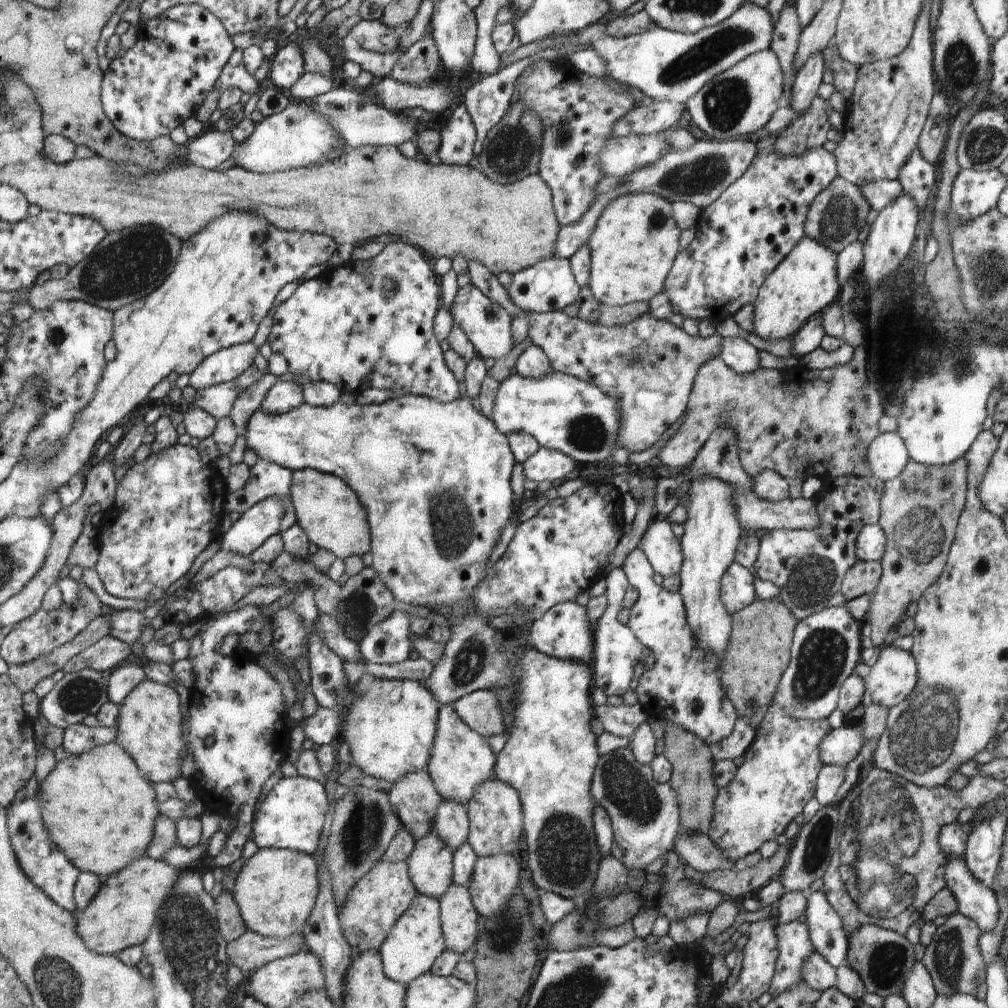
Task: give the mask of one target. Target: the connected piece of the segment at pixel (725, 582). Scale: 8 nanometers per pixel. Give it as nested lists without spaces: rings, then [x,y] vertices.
[[[735,560],[721,580],[721,599],[733,615],[748,607],[757,598],[754,591],[754,577],[750,569]]]

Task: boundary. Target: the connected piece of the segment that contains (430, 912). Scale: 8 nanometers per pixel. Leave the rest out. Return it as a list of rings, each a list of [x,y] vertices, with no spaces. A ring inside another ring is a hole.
[[[418,896],[418,900],[414,902],[414,908],[410,908],[410,912],[406,912],[406,916],[402,916],[402,920],[398,922],[398,928],[394,928],[394,932],[390,932],[390,940],[386,940],[386,944],[382,944],[381,959],[384,961],[385,972],[394,981],[409,985],[431,972],[432,964],[436,962],[436,958],[444,952],[445,936],[442,936],[442,922],[440,922],[441,901],[437,897]]]

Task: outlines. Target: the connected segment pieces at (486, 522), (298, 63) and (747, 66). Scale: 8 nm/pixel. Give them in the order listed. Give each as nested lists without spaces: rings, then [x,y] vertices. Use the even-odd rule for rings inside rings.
[[[413,394],[393,396],[382,404],[371,404],[370,406],[359,405],[358,403],[347,406],[338,401],[334,406],[319,407],[304,402],[300,407],[293,408],[292,411],[280,415],[270,415],[258,408],[246,424],[245,435],[248,449],[254,451],[259,459],[296,471],[312,468],[322,473],[335,474],[345,480],[346,484],[349,484],[350,488],[353,488],[354,492],[357,493],[361,504],[365,507],[369,529],[372,533],[373,562],[371,566],[378,573],[386,588],[392,592],[394,600],[414,606],[425,606],[431,613],[438,612],[438,614],[448,618],[448,622],[450,622],[448,642],[443,646],[440,660],[437,660],[434,664],[430,677],[422,682],[433,693],[439,704],[452,705],[461,697],[477,690],[499,691],[502,688],[512,688],[514,690],[514,704],[516,704],[514,720],[508,725],[505,746],[497,754],[495,778],[513,785],[519,794],[522,803],[522,814],[524,815],[523,820],[525,821],[524,834],[526,841],[524,846],[528,851],[528,864],[532,873],[532,880],[534,880],[536,886],[546,892],[564,896],[564,898],[571,899],[574,896],[580,896],[580,894],[587,896],[594,888],[598,866],[600,866],[602,859],[600,845],[597,843],[596,829],[594,828],[594,804],[592,804],[592,796],[590,796],[590,784],[593,784],[597,762],[601,758],[598,746],[596,746],[596,734],[592,732],[592,726],[590,726],[592,716],[594,716],[594,708],[592,708],[592,700],[590,700],[592,672],[584,662],[560,660],[557,657],[546,656],[545,653],[538,652],[536,648],[532,647],[528,641],[524,642],[522,646],[516,646],[518,639],[504,637],[504,632],[491,628],[488,624],[488,617],[482,612],[477,612],[476,604],[472,600],[477,588],[476,584],[480,580],[485,580],[486,562],[492,554],[492,548],[496,546],[504,524],[512,516],[514,494],[512,494],[512,488],[510,488],[510,478],[512,478],[512,470],[514,470],[514,456],[512,456],[513,450],[510,450],[511,446],[508,446],[509,437],[494,424],[492,419],[488,420],[486,415],[482,416],[478,410],[474,410],[470,400],[466,400],[466,398],[458,397],[452,402],[443,403],[427,396]]]
[[[290,42],[272,56],[268,83],[289,91],[305,74],[302,44]]]
[[[769,48],[750,54],[708,80],[696,96],[685,102],[691,122],[714,140],[736,140],[760,130],[776,112],[778,98],[785,86],[785,73],[780,57]]]

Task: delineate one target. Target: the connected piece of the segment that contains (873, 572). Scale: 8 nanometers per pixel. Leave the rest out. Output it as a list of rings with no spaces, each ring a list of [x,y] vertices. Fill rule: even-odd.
[[[858,561],[846,575],[841,593],[847,602],[862,595],[872,596],[878,586],[881,574],[881,561]]]

